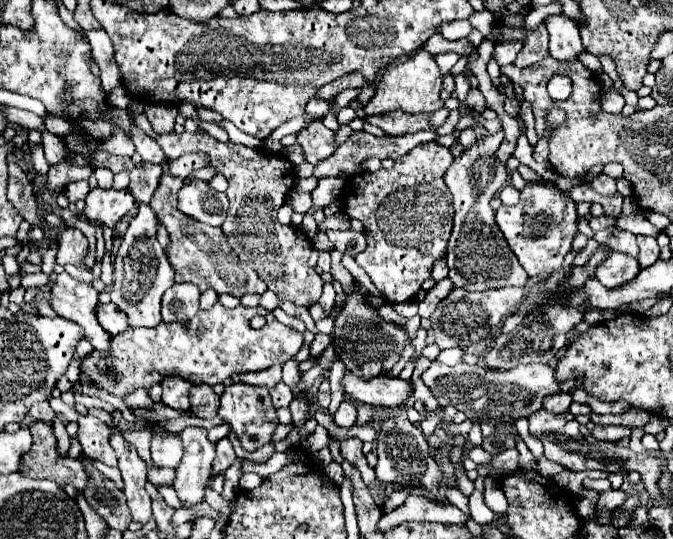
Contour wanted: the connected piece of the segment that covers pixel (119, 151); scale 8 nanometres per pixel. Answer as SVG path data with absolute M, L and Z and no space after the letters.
M114 129L112 137L106 141L100 141L96 151L108 151L114 155L134 155L134 143L130 141L130 137L122 131L122 129Z

